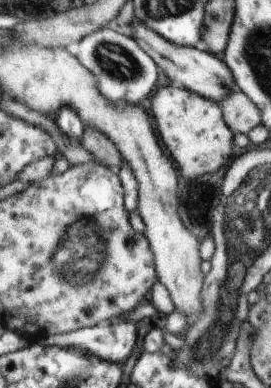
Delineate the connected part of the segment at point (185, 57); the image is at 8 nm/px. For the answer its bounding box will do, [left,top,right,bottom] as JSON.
[131,19,235,103]

